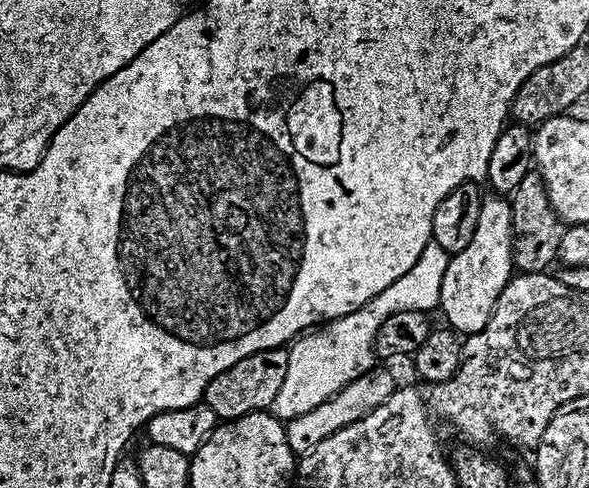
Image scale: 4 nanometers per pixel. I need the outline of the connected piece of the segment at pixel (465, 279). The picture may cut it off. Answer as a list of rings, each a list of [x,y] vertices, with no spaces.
[[[484,183],[480,185],[480,214],[478,215],[478,227],[474,227],[474,235],[466,247],[459,249],[457,253],[451,254],[448,259],[448,266],[442,275],[440,284],[439,312],[444,312],[444,317],[449,326],[461,335],[477,333],[486,327],[502,291],[507,287],[508,282],[514,276],[512,256],[516,250],[514,243],[514,227],[516,226],[516,212],[512,202],[513,194],[503,190],[498,185]]]

